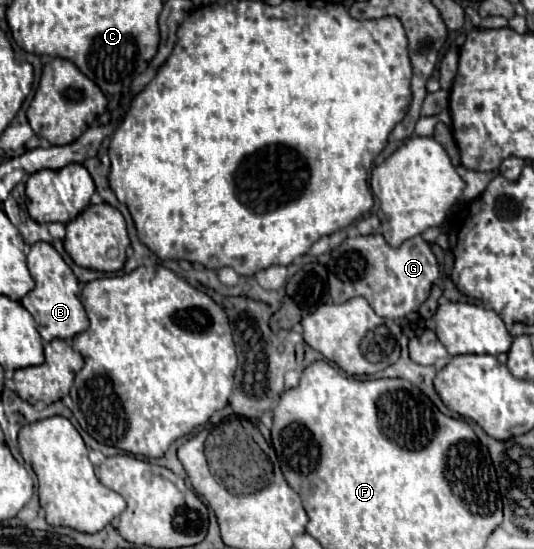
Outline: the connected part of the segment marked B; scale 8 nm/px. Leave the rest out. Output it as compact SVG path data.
M36 242L28 252L28 270L36 282L34 290L30 290L20 302L22 306L34 316L38 324L38 332L44 338L44 342L50 342L54 338L74 338L76 334L88 330L90 322L86 316L86 310L80 302L80 286L72 272L72 268L62 260L62 256L48 244L48 242Z

